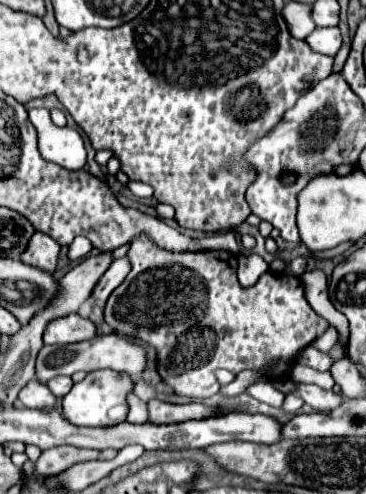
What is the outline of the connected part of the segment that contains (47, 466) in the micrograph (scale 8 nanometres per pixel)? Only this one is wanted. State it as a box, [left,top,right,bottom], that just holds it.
[36,446,116,476]

